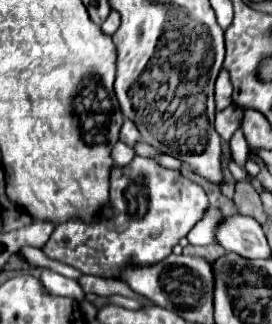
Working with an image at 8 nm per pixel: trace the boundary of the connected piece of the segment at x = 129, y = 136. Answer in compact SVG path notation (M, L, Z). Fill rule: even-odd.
M128 118L124 120L124 124L120 128L120 140L128 146L134 146L134 142L140 140L140 132L136 130L136 126L132 126L132 122L128 122Z

